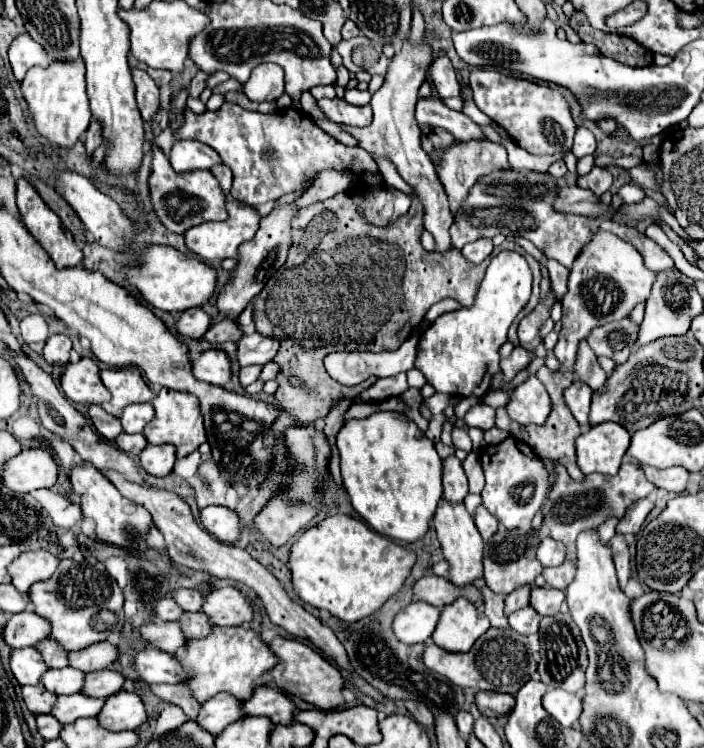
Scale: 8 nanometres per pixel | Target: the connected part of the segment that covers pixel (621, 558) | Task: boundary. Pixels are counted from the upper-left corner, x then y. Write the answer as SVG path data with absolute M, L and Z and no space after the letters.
M614 534L614 538L610 538L608 546L612 548L614 564L616 564L616 570L618 570L618 580L620 580L620 586L624 588L628 578L630 578L630 552L628 552L628 544L626 544L624 536Z

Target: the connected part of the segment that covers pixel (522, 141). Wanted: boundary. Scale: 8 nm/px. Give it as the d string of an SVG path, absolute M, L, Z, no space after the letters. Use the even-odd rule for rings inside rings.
M476 68L470 72L470 88L474 92L476 106L498 126L502 126L508 136L526 152L534 154L556 154L572 148L576 124L570 114L566 98L548 86L540 86L528 78L508 76L496 70ZM560 140L564 140L563 143Z

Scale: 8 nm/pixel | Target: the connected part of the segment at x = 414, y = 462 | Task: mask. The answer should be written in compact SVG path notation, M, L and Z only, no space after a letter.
M374 412L368 418L346 420L336 438L346 492L366 524L392 540L422 538L442 498L442 464L434 442L398 412Z

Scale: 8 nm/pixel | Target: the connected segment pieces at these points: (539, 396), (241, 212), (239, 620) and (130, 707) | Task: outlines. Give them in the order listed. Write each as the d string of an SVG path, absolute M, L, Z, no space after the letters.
M530 376L514 388L506 408L512 420L516 420L522 426L528 426L528 424L544 424L548 412L552 410L552 404L544 384L536 376Z
M228 198L228 214L230 218L224 222L202 222L200 226L194 226L186 232L186 246L202 256L202 260L224 260L224 258L236 258L238 246L246 240L252 240L260 222L260 214L256 208L248 208L248 204L240 204L234 198Z
M220 588L220 590L214 590L206 596L206 602L202 606L202 612L210 616L210 620L216 624L216 626L248 626L254 618L254 608L248 604L246 596L236 590L236 588Z
M118 692L110 696L98 714L98 722L114 732L136 730L146 722L146 708L136 692Z

